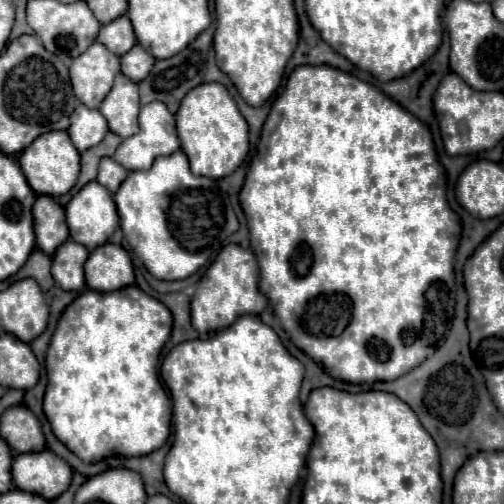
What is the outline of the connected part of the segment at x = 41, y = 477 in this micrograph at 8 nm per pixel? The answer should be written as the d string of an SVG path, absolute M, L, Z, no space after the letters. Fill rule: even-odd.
M44 449L38 453L16 455L12 463L12 479L18 489L38 493L52 501L68 489L72 469L62 457Z

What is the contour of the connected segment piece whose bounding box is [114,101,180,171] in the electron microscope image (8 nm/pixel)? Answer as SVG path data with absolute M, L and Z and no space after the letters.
M154 101L150 105L144 105L140 109L140 131L120 143L120 147L114 153L114 161L118 161L128 171L136 169L150 169L152 161L160 155L170 155L180 149L180 141L176 135L176 123L174 115L168 111L168 107L160 101Z

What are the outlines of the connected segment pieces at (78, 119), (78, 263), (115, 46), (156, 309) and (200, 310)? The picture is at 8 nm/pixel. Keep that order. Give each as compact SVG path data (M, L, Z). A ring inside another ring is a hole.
M78 105L78 109L74 109L74 113L70 115L68 135L80 153L98 145L106 133L108 125L98 109L88 109L84 105Z
M66 241L66 245L58 247L58 253L52 257L52 277L58 287L64 291L78 291L84 287L84 261L88 257L88 249L78 245L76 241Z
M122 15L122 17L116 17L114 21L110 21L110 25L102 25L102 29L98 33L98 41L102 45L106 45L108 49L112 49L114 55L118 55L118 57L124 55L136 43L130 19L126 15Z
M136 285L114 293L84 291L62 313L46 353L48 385L44 393L44 413L54 435L84 463L100 461L108 455L148 455L160 449L170 435L172 407L158 379L160 351L172 331L172 313L158 299L146 295Z
M226 245L214 263L206 269L200 279L196 293L190 301L190 317L192 327L198 333L218 331L232 325L240 315L258 315L266 307L266 297L258 291L258 263L250 249L242 249L240 245Z

